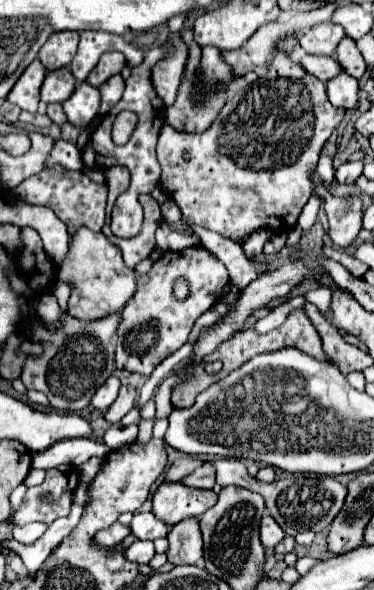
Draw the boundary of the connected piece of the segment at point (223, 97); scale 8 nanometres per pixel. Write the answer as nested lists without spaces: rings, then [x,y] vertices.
[[[185,29],[181,35],[183,35],[183,41],[187,43],[187,47],[189,47],[187,73],[183,77],[183,83],[179,87],[175,103],[165,111],[165,121],[177,131],[203,133],[203,131],[209,129],[213,119],[219,115],[221,107],[227,101],[227,93],[219,91],[217,95],[211,95],[207,101],[203,101],[199,105],[191,103],[189,91],[191,91],[191,85],[193,85],[195,75],[197,75],[197,67],[199,67],[199,59],[201,59],[201,47],[193,39],[193,29]]]

